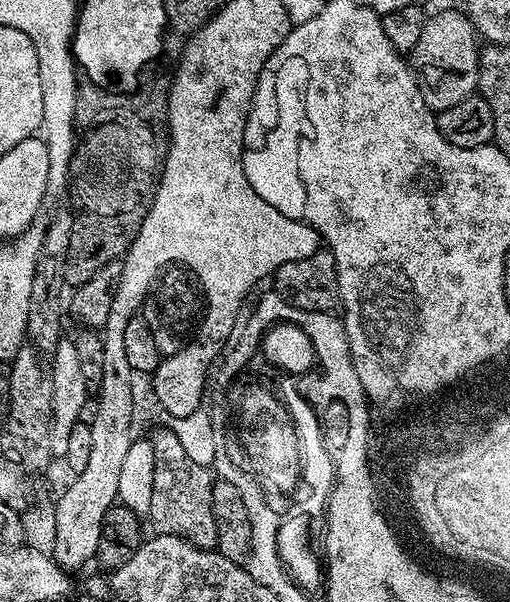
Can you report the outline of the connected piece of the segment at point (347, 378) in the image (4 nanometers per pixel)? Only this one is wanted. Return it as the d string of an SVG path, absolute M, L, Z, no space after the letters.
M267 292L267 294L255 304L254 311L251 312L250 319L246 322L246 327L244 327L243 330L241 327L241 329L237 331L228 353L221 359L220 365L217 367L217 370L219 370L218 372L216 370L216 377L213 379L212 386L224 386L224 382L228 380L228 376L230 376L232 372L236 372L236 370L250 358L250 354L254 352L256 340L258 340L258 338L264 338L264 334L260 334L260 332L266 330L266 324L268 324L268 322L274 320L274 324L286 326L286 324L288 324L288 318L290 318L290 324L296 324L296 320L300 318L300 324L312 334L312 338L314 338L314 344L312 344L314 362L316 362L318 366L322 366L322 368L328 368L330 374L342 374L342 382L338 384L338 386L342 386L340 390L346 390L348 386L352 388L352 384L354 384L354 381L356 381L358 377L356 376L356 368L350 359L346 330L342 327L341 321L339 321L334 314L308 312L307 310L290 306L279 294L273 292Z

